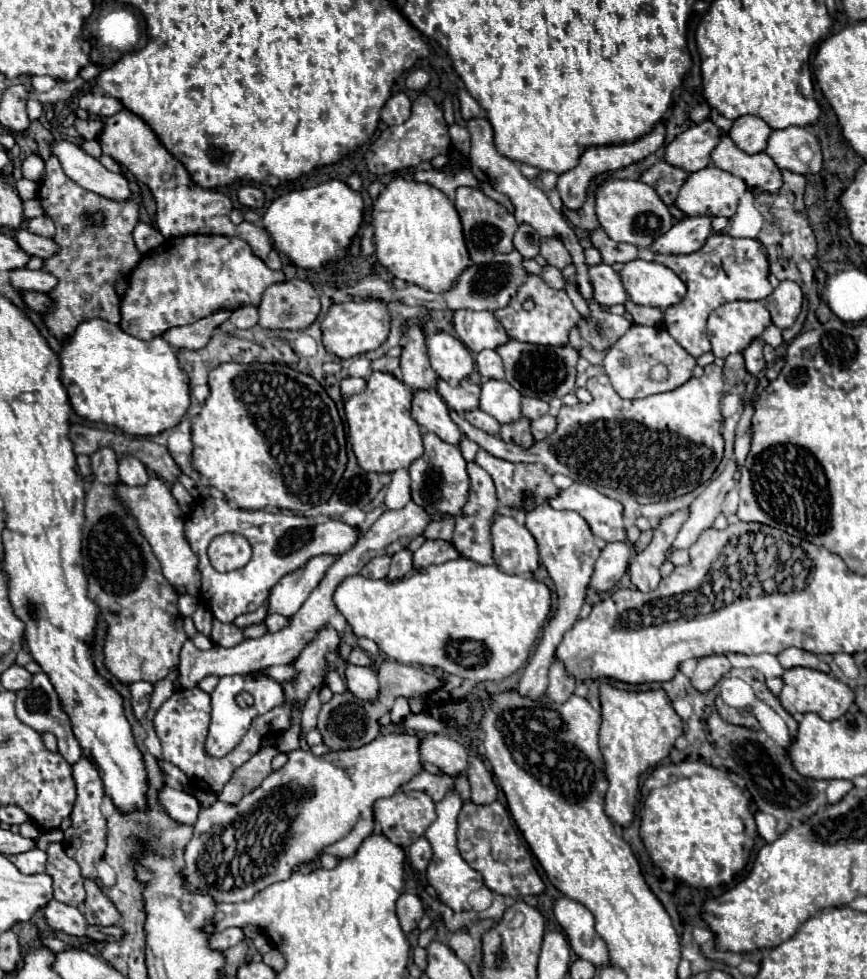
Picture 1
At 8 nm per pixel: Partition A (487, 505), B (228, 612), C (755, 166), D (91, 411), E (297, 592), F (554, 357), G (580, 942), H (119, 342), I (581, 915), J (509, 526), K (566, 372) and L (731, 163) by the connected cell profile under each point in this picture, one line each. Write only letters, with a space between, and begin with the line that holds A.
A
B
C L
D H
E
F K
G I
J

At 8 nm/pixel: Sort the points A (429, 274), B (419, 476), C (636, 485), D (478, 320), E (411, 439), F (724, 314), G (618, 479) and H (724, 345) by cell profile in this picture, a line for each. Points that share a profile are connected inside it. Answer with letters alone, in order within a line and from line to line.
A
B
C G
D
E
F H

